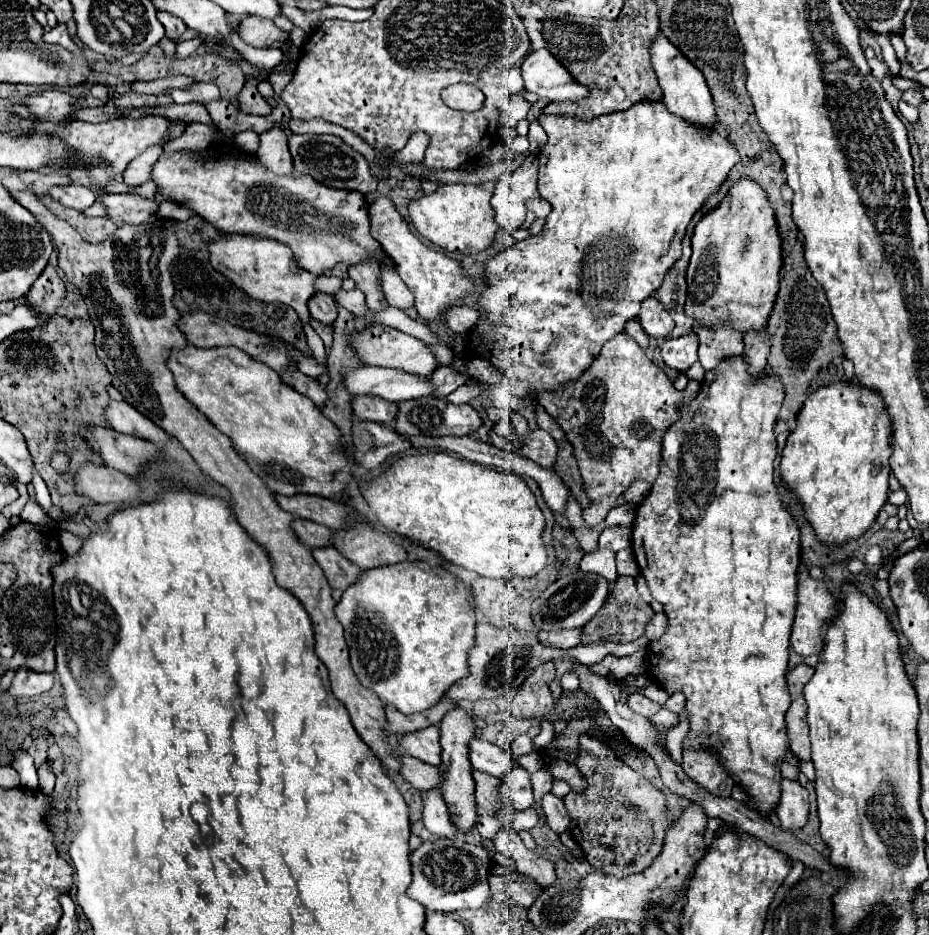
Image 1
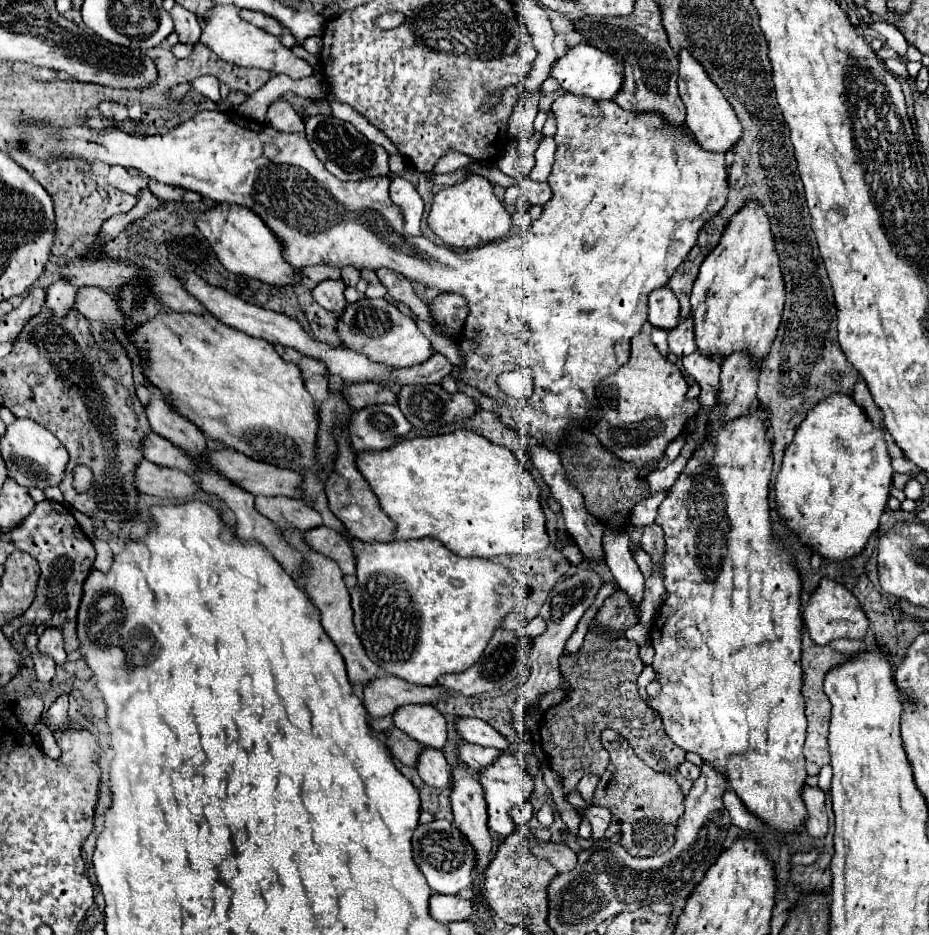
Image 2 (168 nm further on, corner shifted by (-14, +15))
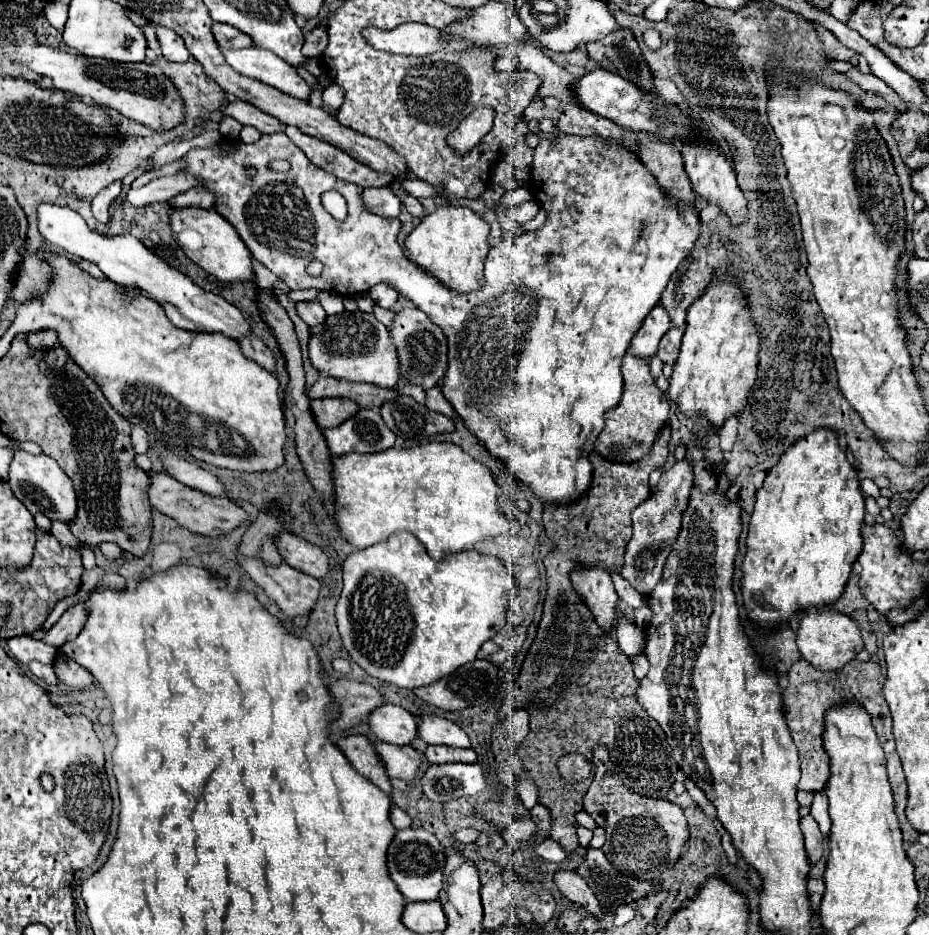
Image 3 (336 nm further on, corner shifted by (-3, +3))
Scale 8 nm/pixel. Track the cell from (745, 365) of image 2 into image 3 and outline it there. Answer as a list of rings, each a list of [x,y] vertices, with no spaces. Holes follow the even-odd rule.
[[[700,436],[696,438],[694,446],[688,448],[688,460],[676,462],[672,468],[664,470],[658,484],[650,486],[648,500],[644,500],[640,506],[636,506],[632,510],[634,536],[628,542],[628,548],[626,548],[626,554],[624,554],[624,566],[620,570],[622,578],[628,584],[632,584],[632,588],[646,586],[648,590],[652,590],[662,578],[664,562],[666,562],[668,554],[672,552],[672,546],[678,538],[680,524],[682,524],[682,514],[684,514],[684,510],[688,506],[688,500],[690,500],[690,490],[692,490],[690,460],[702,460],[702,456],[704,456],[704,450],[696,446],[698,440],[700,440]]]

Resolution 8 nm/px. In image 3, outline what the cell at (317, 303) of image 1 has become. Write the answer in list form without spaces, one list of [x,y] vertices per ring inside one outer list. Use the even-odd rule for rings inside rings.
[[[314,300],[314,302],[298,302],[298,304],[296,304],[296,310],[298,310],[298,316],[300,316],[310,328],[322,324],[324,318],[326,318],[324,308],[322,308],[316,300]]]

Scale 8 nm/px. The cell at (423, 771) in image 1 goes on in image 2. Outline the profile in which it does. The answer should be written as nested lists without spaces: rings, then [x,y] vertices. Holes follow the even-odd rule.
[[[391,728],[387,732],[387,746],[395,758],[399,758],[405,766],[415,768],[419,762],[419,754],[423,752],[423,746],[417,740],[411,740],[405,732],[399,732],[397,728]]]

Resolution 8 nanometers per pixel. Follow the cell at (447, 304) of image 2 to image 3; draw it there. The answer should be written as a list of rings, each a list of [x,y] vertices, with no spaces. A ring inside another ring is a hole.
[[[406,308],[396,312],[390,338],[398,350],[398,362],[400,362],[400,378],[408,384],[418,384],[424,390],[436,386],[442,382],[446,374],[446,336],[444,332],[432,324],[432,320],[420,310],[420,308]]]

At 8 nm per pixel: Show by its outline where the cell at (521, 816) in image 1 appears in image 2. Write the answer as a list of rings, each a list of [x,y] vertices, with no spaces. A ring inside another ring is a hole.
[[[523,802],[523,804],[515,806],[515,810],[511,814],[513,814],[513,820],[515,820],[517,826],[525,826],[533,818],[535,810],[533,810],[533,804],[531,802]]]

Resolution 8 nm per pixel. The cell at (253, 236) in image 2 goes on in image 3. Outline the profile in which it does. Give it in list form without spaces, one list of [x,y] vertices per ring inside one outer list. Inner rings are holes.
[[[172,208],[170,210],[170,228],[172,238],[184,250],[184,254],[200,266],[204,272],[212,274],[220,282],[252,282],[254,268],[252,268],[252,254],[248,252],[246,244],[240,240],[238,232],[228,224],[224,216],[216,210],[200,210],[200,208]]]

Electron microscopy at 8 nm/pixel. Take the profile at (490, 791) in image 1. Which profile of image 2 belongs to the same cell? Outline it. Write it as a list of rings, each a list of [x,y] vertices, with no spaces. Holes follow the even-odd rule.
[[[463,742],[459,746],[461,762],[479,774],[485,768],[489,768],[497,760],[497,756],[499,756],[499,750],[495,748],[479,748],[477,744],[469,744],[469,742]]]

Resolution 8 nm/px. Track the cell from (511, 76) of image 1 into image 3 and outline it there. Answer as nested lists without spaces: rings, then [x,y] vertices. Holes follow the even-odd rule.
[[[498,58],[494,62],[496,72],[514,72],[518,70],[518,58]]]

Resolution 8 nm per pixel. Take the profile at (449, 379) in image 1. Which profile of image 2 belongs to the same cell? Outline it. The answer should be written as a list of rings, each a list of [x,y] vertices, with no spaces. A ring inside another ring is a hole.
[[[433,354],[427,362],[409,366],[409,368],[399,368],[395,370],[395,376],[399,376],[399,384],[393,388],[405,386],[405,384],[439,384],[445,376],[449,376],[453,366],[443,354]]]

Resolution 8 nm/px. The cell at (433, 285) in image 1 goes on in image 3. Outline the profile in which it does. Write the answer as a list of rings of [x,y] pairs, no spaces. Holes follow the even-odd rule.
[[[364,188],[362,192],[362,204],[366,206],[372,206],[370,210],[378,216],[384,216],[384,218],[398,218],[400,214],[400,198],[388,188]]]

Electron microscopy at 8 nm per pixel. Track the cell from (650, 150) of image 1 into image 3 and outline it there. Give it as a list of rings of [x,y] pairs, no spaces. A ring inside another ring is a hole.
[[[560,130],[554,132],[558,136],[556,144],[550,144],[550,140],[540,140],[540,144],[534,148],[534,162],[532,162],[532,170],[530,170],[530,194],[534,196],[536,202],[540,202],[540,206],[546,210],[548,218],[546,224],[540,230],[534,232],[526,232],[522,236],[516,238],[508,238],[502,240],[498,246],[490,248],[490,254],[486,258],[486,268],[484,268],[484,276],[486,276],[486,284],[470,294],[456,294],[450,288],[446,288],[444,284],[440,284],[434,276],[428,276],[428,272],[424,272],[422,268],[418,268],[416,264],[408,262],[404,250],[398,246],[396,236],[400,230],[400,220],[396,218],[382,218],[370,212],[364,212],[364,206],[360,204],[360,192],[362,188],[356,184],[348,184],[344,180],[338,180],[336,176],[324,172],[322,168],[314,166],[308,156],[284,134],[284,132],[274,132],[274,134],[264,134],[258,142],[254,144],[242,144],[238,142],[238,150],[234,154],[222,154],[220,146],[214,148],[202,148],[202,150],[190,150],[184,158],[188,160],[188,168],[184,170],[186,174],[192,176],[200,176],[204,178],[204,188],[216,192],[216,212],[220,212],[234,228],[236,232],[240,232],[240,238],[244,240],[244,244],[248,246],[248,250],[252,252],[252,256],[262,262],[270,272],[274,272],[278,278],[282,278],[292,290],[330,290],[342,296],[362,296],[366,294],[372,286],[380,284],[380,282],[388,282],[394,288],[398,288],[400,294],[404,294],[406,298],[410,298],[420,310],[424,310],[434,324],[438,324],[448,340],[448,372],[444,376],[444,386],[442,386],[442,394],[444,398],[454,406],[456,414],[464,420],[466,428],[470,432],[474,432],[478,436],[478,440],[484,442],[484,446],[488,448],[488,452],[502,460],[510,474],[524,482],[534,494],[536,498],[540,498],[544,504],[560,504],[560,506],[568,506],[576,500],[580,500],[584,496],[584,492],[588,492],[590,482],[592,482],[592,464],[588,460],[590,448],[586,448],[586,442],[596,436],[604,424],[604,414],[612,408],[616,408],[616,404],[622,398],[622,358],[634,338],[634,334],[640,330],[642,322],[646,320],[648,312],[658,304],[672,272],[680,266],[682,260],[688,258],[696,236],[700,234],[700,220],[694,208],[680,208],[678,204],[672,204],[672,200],[664,198],[664,192],[660,192],[660,186],[656,184],[654,176],[648,172],[648,168],[644,168],[644,164],[640,160],[636,160],[636,156],[628,154],[628,150],[624,150],[618,144],[610,144],[606,140],[600,138],[582,138],[582,136],[566,136]],[[274,160],[288,160],[290,162],[290,172],[274,172],[270,168],[270,162]],[[254,166],[258,172],[254,178],[248,178],[246,168]],[[326,190],[336,190],[344,196],[346,204],[348,204],[348,216],[344,220],[336,220],[332,218],[324,206],[320,204],[320,196]],[[312,260],[320,260],[324,264],[324,270],[318,278],[312,278],[306,274],[306,266]],[[512,322],[530,322],[528,332],[526,332],[526,344],[522,346],[520,354],[518,354],[518,364],[512,376]]]

